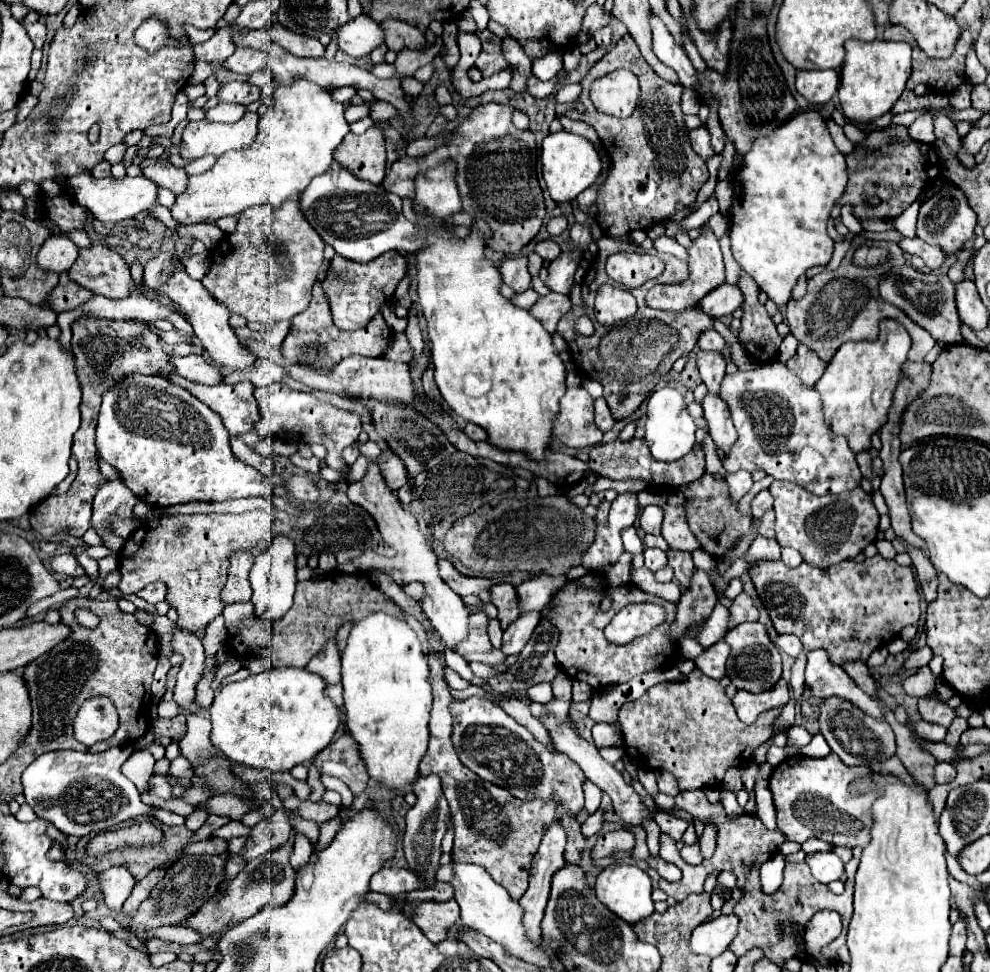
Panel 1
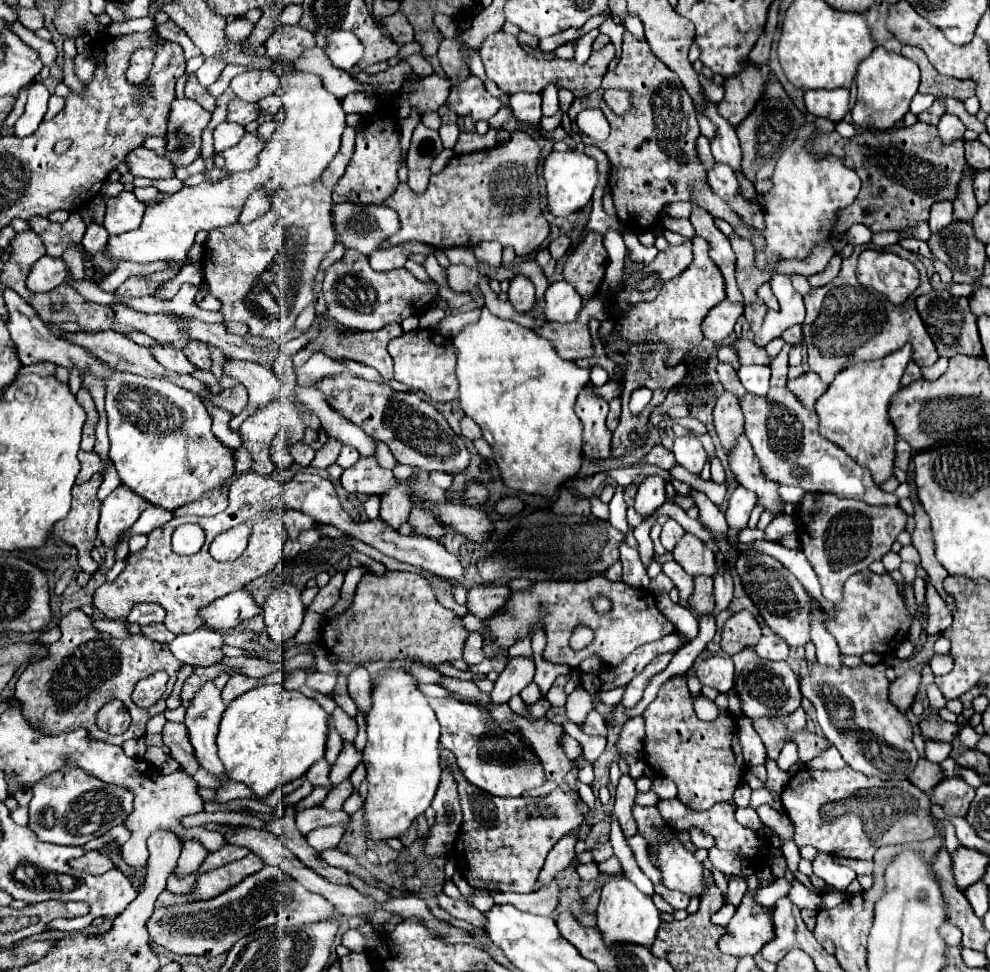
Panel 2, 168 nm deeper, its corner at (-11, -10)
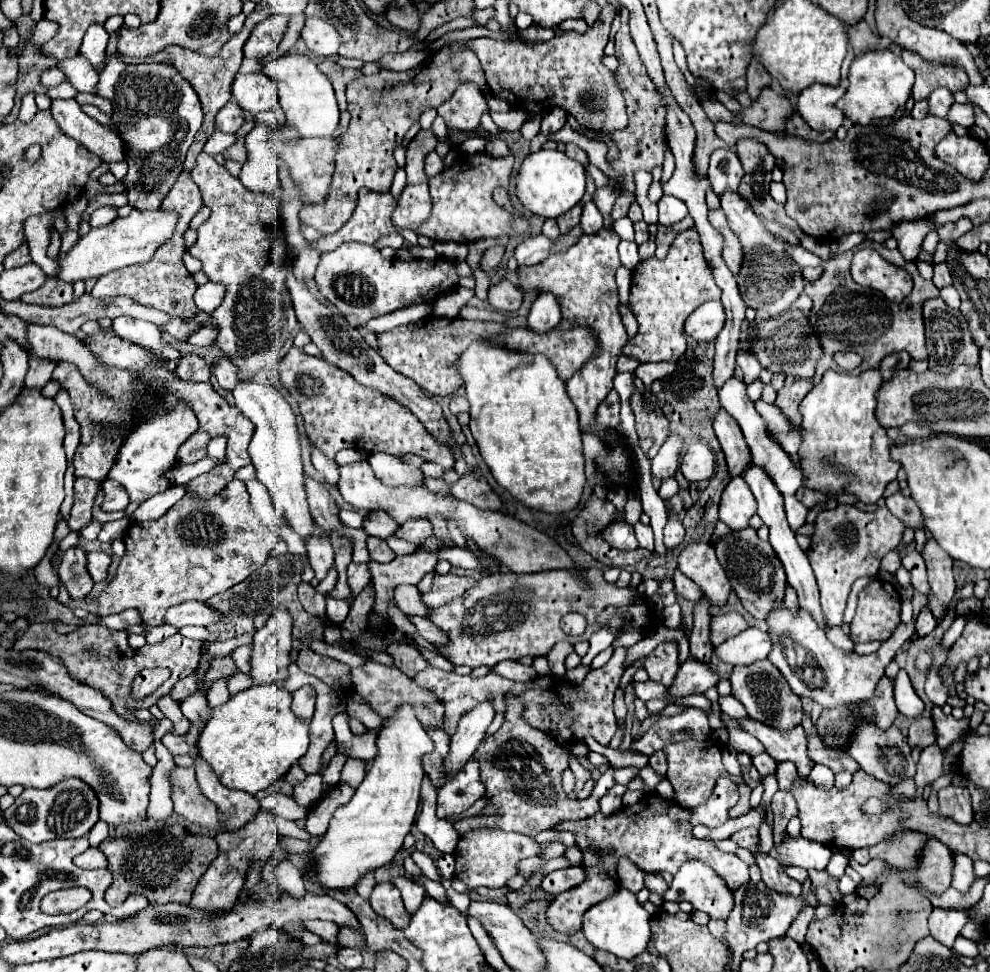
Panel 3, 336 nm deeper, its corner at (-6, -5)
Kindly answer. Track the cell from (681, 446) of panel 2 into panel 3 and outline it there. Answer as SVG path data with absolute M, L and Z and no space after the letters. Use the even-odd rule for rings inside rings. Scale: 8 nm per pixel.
M692 442L686 446L680 470L688 482L704 482L714 474L714 454L706 444Z

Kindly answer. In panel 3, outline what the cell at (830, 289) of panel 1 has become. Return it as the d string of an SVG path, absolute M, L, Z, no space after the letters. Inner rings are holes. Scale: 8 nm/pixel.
M871 240L865 241L864 244L864 246L875 249L887 262L898 267L902 266L904 270L910 270L910 276L914 280L914 290L910 296L904 298L904 302L900 302L900 304L890 302L886 298L882 298L882 294L874 294L872 290L862 290L862 286L854 284L854 280L850 276L850 262L852 262L854 250L848 250L832 260L828 260L824 266L824 274L816 282L806 282L806 286L804 286L804 292L814 300L814 306L810 312L810 324L816 330L816 334L822 342L822 348L824 348L824 356L818 362L816 376L812 378L814 384L818 384L822 380L822 374L826 370L830 370L830 366L834 366L832 354L838 350L842 350L842 352L852 350L862 356L862 366L856 368L854 374L866 372L870 368L878 368L880 360L892 352L906 350L914 360L928 358L926 344L924 344L922 304L930 296L940 296L940 290L930 280L924 280L920 276L916 262L902 260L898 249L891 250L883 244Z

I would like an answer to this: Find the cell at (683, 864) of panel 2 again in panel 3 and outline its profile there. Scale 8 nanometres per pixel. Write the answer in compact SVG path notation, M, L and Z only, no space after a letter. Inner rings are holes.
M688 860L672 880L672 890L664 896L664 902L690 902L696 910L706 912L712 920L726 920L734 906L728 886L718 874L702 866L702 862Z

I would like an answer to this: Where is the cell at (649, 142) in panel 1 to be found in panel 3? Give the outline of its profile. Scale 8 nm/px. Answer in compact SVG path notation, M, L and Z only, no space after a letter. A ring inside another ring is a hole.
M620 8L620 18L622 18L622 28L618 30L616 34L616 58L620 60L620 68L616 70L616 80L618 80L618 86L622 88L624 92L624 100L626 100L626 108L628 108L628 118L630 118L630 124L626 130L620 130L620 132L612 132L610 138L618 144L620 148L620 160L614 162L614 170L618 170L620 174L626 176L626 188L630 192L636 190L634 186L634 172L636 170L652 170L654 166L662 166L664 162L664 150L666 150L666 144L664 144L664 126L666 126L666 110L664 106L660 104L662 96L656 92L652 80L648 78L646 74L646 68L642 66L642 60L636 52L636 46L630 38L630 30L628 30L628 10L626 8Z

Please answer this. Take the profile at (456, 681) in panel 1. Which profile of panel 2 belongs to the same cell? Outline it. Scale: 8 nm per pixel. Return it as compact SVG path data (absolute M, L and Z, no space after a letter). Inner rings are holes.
M407 665L405 669L409 669L409 673L413 673L419 681L423 683L439 683L439 679L443 677L443 673L435 671L435 669L425 669L425 667L413 667L413 665Z

